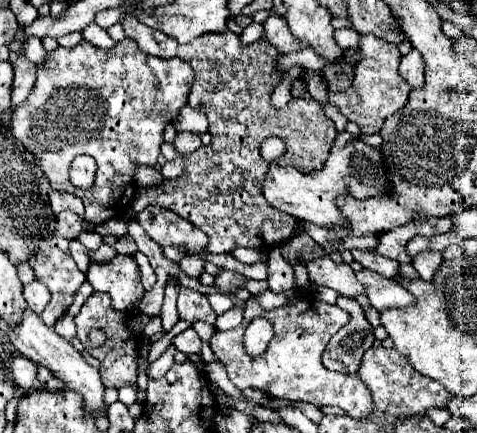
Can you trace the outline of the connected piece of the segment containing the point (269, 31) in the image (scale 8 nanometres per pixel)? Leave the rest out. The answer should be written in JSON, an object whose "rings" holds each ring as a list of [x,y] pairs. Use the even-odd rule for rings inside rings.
{"rings":[[[271,16],[265,24],[263,24],[263,40],[267,44],[271,44],[279,54],[289,54],[289,52],[297,52],[301,48],[305,48],[305,42],[299,42],[287,28],[287,22],[281,16]]]}

